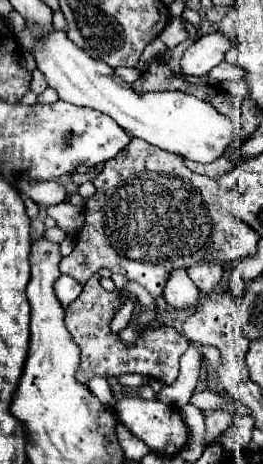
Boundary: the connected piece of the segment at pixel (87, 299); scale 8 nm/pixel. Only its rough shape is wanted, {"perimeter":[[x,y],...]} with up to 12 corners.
{"perimeter":[[100,275],[66,309],[80,347],[76,379],[140,373],[178,377],[188,341],[148,327],[134,345],[112,333],[122,301]]}

